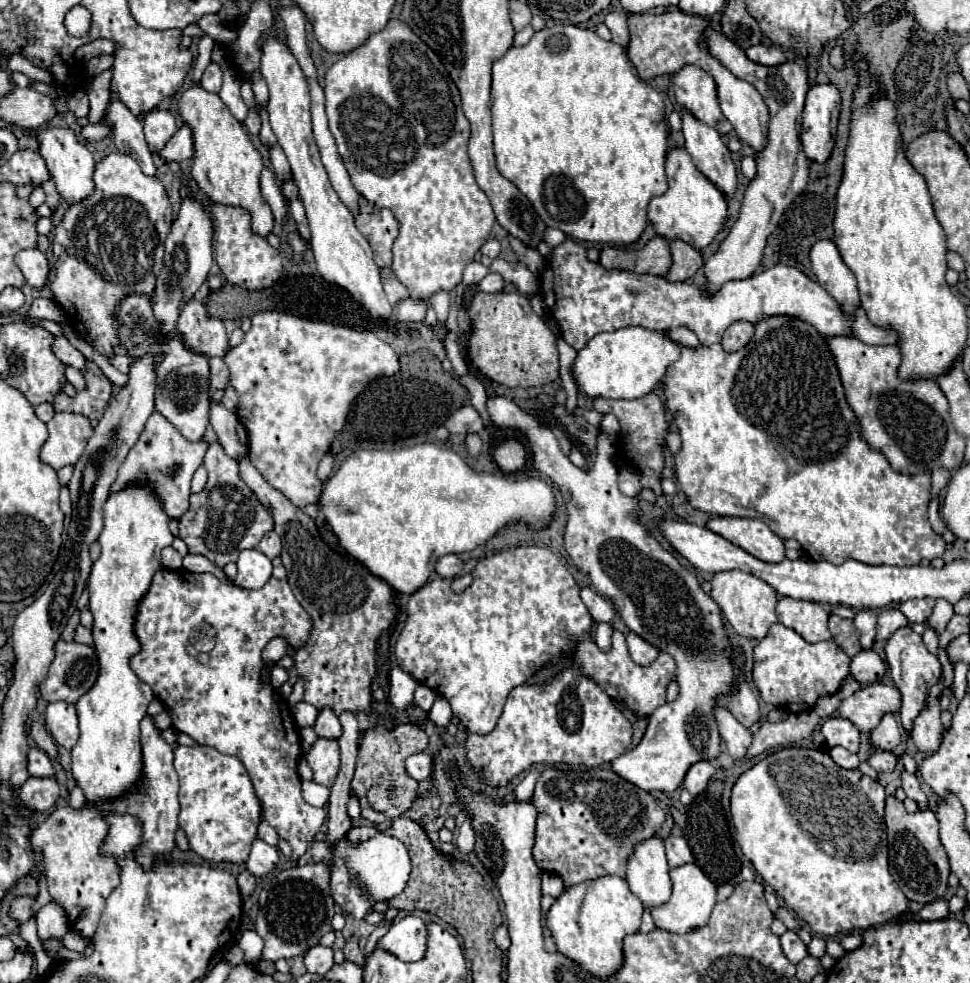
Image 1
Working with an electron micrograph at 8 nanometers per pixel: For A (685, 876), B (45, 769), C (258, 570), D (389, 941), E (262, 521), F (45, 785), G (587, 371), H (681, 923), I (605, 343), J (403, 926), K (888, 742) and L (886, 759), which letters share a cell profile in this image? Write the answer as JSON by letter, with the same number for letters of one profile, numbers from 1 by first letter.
{"A":1,"B":2,"C":3,"D":4,"E":5,"F":6,"G":7,"H":1,"I":7,"J":4,"K":8,"L":9}

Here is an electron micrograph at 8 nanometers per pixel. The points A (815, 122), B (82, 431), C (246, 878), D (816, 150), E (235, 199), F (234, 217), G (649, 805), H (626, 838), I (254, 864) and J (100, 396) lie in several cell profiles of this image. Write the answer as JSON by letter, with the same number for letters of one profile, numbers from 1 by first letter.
{"A":1,"B":2,"C":3,"D":1,"E":4,"F":5,"G":6,"H":6,"I":7,"J":8}

